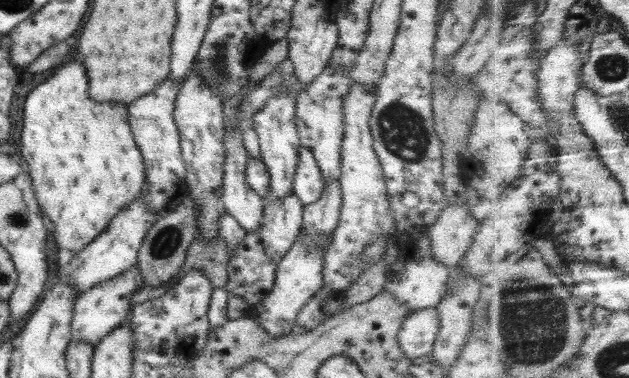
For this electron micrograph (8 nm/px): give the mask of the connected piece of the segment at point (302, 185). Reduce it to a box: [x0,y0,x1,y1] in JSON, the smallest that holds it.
[293,145,325,205]

